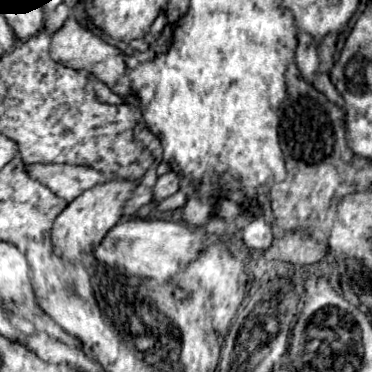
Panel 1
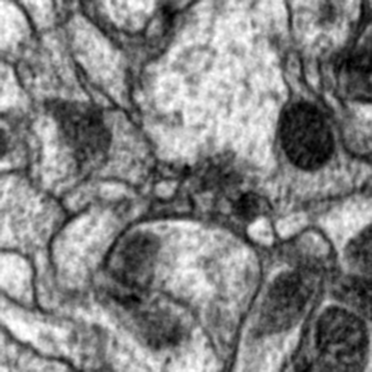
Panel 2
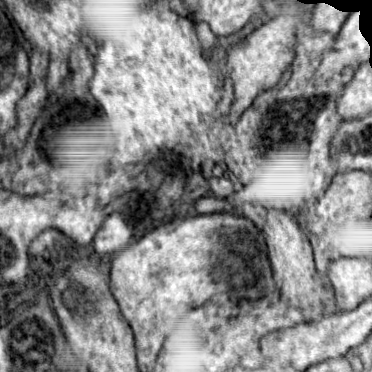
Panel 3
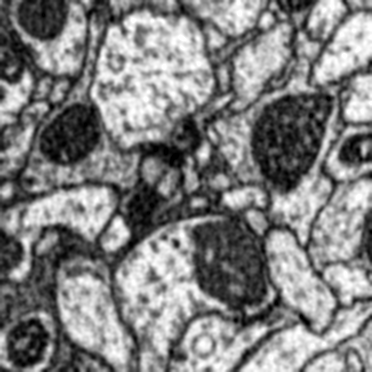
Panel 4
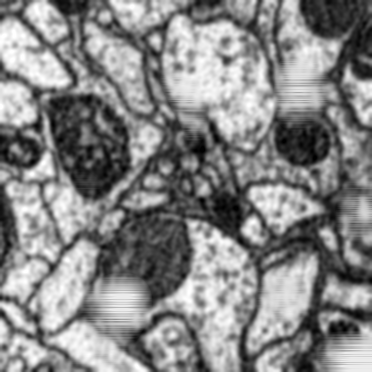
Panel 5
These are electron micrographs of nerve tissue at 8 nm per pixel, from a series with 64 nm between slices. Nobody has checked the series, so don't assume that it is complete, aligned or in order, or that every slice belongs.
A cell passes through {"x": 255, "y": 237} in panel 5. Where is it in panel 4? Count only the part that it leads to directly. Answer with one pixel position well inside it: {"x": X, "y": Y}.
{"x": 119, "y": 235}

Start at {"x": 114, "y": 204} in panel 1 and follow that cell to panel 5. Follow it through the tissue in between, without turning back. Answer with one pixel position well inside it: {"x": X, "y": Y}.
{"x": 59, "y": 297}

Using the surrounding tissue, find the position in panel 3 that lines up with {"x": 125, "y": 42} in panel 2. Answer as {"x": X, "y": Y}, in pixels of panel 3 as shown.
{"x": 231, "y": 43}

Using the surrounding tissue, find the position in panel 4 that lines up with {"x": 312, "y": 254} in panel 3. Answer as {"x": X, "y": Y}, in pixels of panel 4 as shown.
{"x": 310, "y": 259}

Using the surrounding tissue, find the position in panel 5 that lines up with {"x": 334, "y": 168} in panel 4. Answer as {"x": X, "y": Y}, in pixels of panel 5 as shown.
{"x": 38, "y": 167}

